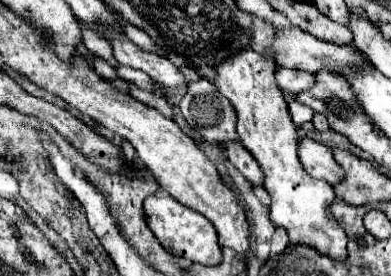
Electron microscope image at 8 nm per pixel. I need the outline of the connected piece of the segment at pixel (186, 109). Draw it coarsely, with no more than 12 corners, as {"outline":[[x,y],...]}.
{"outline":[[206,77],[180,111],[208,143],[238,139],[236,111]]}

